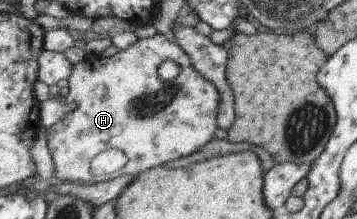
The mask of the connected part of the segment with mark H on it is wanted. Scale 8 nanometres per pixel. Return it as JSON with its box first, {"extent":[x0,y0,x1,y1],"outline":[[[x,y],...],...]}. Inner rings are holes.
{"extent":[47,34,221,184],"outline":[[[161,34],[139,39],[110,57],[89,55],[74,65],[67,88],[65,103],[75,104],[75,109],[47,130],[54,174],[61,180],[95,184],[127,175],[141,175],[161,164],[169,166],[173,160],[197,152],[215,138],[221,102],[219,89],[193,66],[191,58],[178,42],[171,42]],[[165,60],[174,61],[181,72],[169,82],[161,80],[157,72],[159,64]]]}

